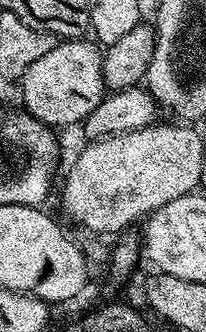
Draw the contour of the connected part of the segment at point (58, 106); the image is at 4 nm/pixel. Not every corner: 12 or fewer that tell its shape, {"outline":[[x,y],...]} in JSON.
{"outline":[[66,38],[22,75],[25,111],[81,125],[108,89],[103,49]]}

